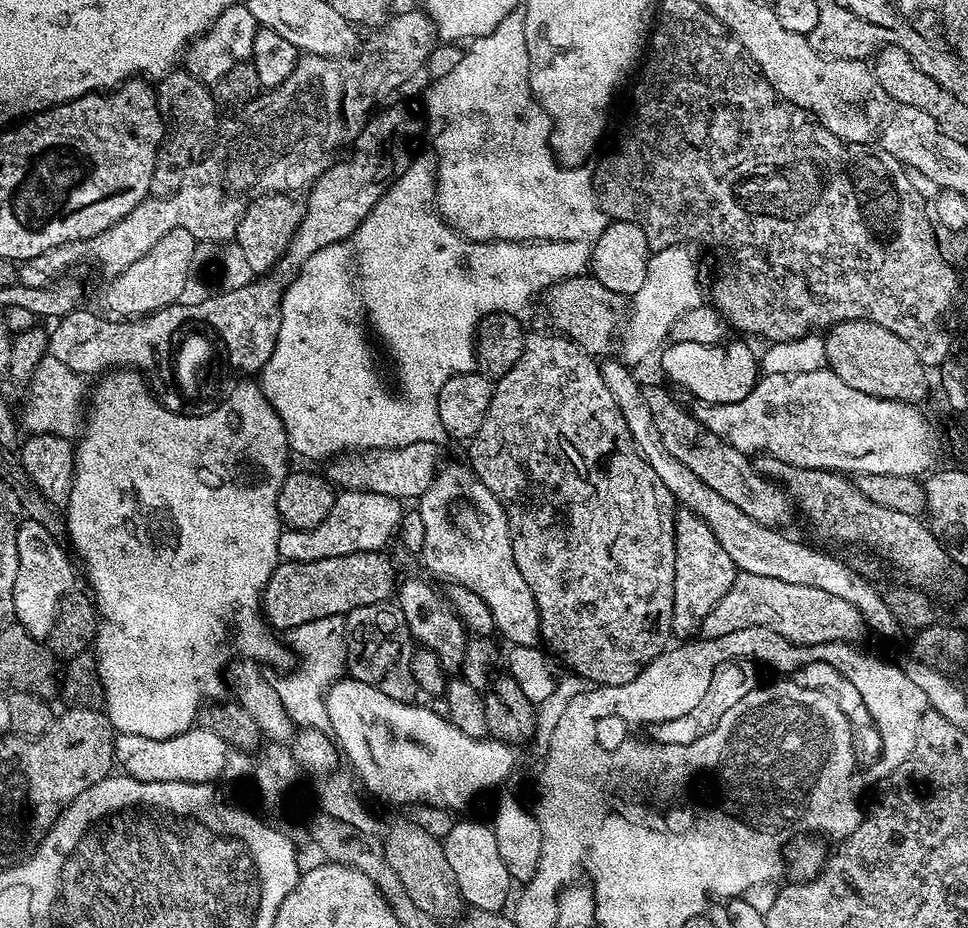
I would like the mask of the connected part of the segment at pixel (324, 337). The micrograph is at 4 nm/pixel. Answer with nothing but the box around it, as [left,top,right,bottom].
[258,10,606,462]

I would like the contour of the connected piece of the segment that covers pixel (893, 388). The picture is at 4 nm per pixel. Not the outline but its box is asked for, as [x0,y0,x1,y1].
[823,320,929,405]

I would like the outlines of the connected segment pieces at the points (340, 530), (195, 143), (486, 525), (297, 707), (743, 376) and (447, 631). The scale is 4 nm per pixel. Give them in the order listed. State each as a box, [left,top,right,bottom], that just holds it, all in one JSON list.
[[278,490,406,562],[150,70,218,198],[418,463,542,647],[275,616,348,730],[663,343,758,402],[398,576,470,670]]

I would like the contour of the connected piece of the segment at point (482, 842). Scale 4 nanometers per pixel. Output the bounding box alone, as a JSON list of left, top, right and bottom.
[442,820,514,912]

